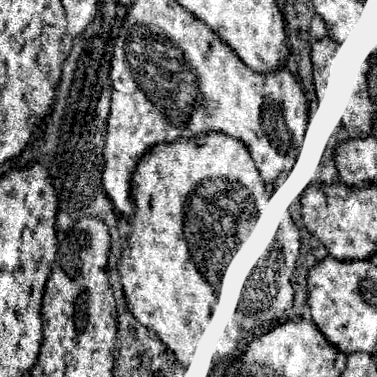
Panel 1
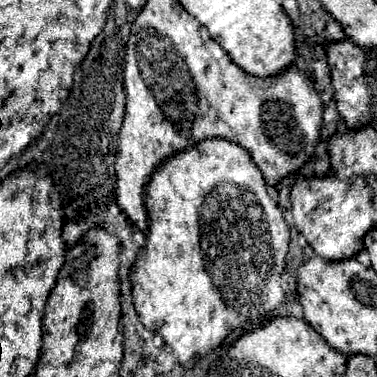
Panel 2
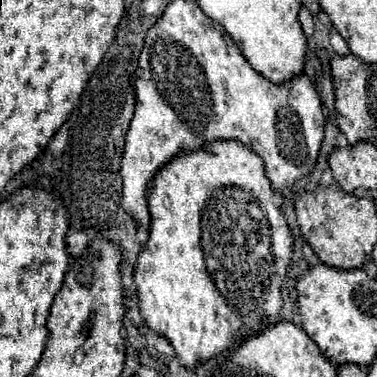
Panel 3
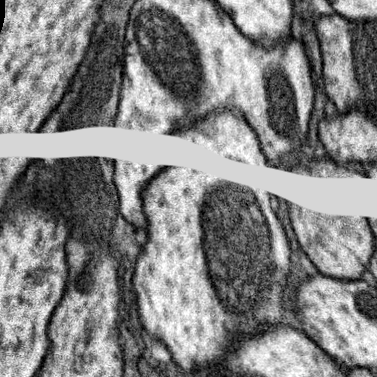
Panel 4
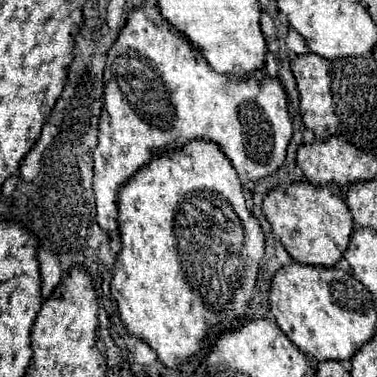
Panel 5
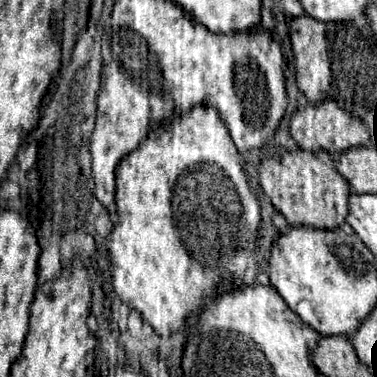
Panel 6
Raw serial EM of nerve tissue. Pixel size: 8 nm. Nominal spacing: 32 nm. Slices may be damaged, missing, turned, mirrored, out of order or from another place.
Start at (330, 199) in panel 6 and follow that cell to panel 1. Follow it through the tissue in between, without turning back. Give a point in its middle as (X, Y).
(350, 222)

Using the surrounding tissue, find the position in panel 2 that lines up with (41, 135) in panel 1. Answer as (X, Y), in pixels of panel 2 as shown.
(49, 131)

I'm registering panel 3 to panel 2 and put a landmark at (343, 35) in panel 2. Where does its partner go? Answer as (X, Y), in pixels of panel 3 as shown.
(348, 52)

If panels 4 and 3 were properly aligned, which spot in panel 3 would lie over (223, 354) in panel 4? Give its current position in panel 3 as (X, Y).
(225, 345)

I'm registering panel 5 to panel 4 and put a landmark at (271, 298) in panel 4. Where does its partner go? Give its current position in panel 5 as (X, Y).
(249, 294)

